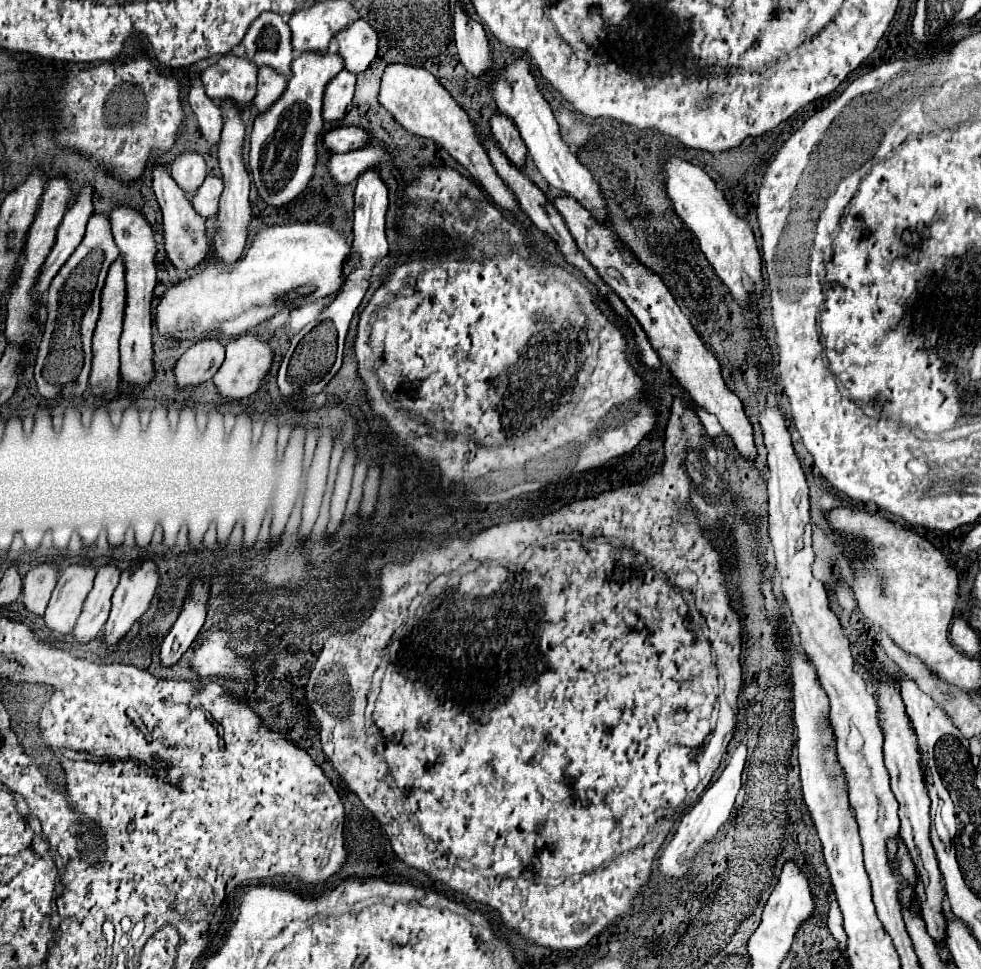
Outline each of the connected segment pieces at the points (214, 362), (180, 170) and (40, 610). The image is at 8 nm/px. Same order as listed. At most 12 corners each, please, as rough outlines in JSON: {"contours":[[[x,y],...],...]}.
{"contours":[[[194,343],[176,363],[178,387],[200,385],[224,363],[224,345]],[[202,155],[176,157],[170,175],[186,195],[194,195],[208,171]],[[38,565],[24,577],[22,603],[44,615],[56,567]]]}

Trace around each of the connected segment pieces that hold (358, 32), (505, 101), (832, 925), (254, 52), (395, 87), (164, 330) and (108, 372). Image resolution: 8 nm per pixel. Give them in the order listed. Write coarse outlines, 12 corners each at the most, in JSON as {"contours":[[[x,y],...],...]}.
{"contours":[[[364,19],[336,39],[344,69],[366,71],[378,51],[378,33]],[[526,61],[490,83],[540,175],[610,225],[594,175],[562,141]],[[832,889],[828,929],[838,941],[840,953],[846,953],[846,933],[842,927],[842,913]],[[262,13],[242,45],[258,67],[292,73],[290,27]],[[390,65],[380,105],[444,147],[524,229],[468,115],[422,67]],[[266,227],[170,287],[157,329],[236,338],[336,293],[352,243]],[[116,259],[102,289],[94,331],[94,393],[114,391],[126,307],[124,265]]]}

